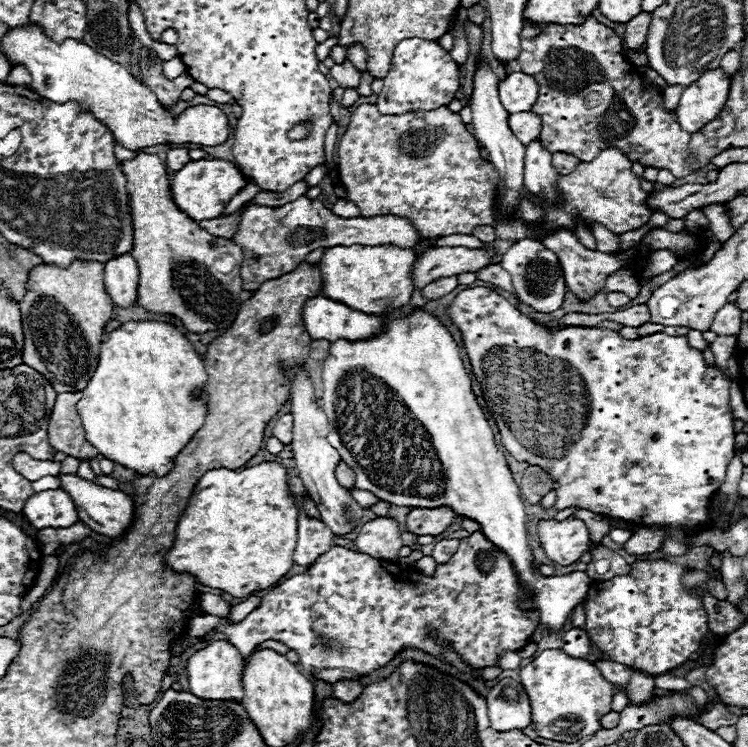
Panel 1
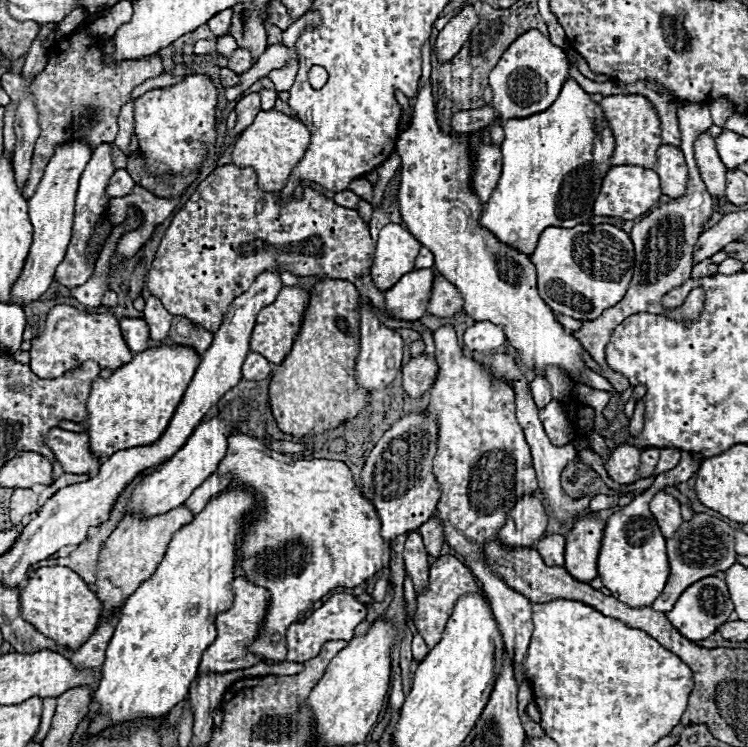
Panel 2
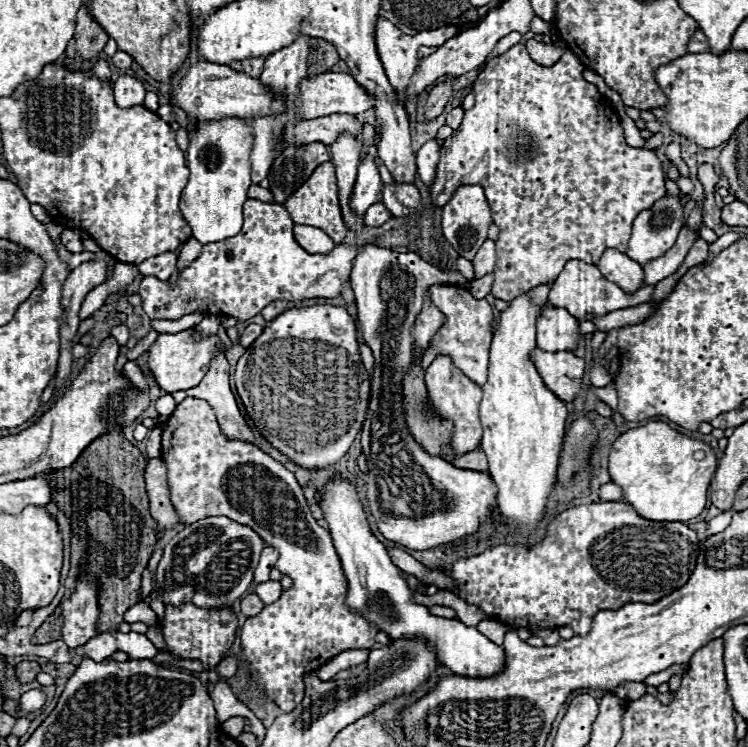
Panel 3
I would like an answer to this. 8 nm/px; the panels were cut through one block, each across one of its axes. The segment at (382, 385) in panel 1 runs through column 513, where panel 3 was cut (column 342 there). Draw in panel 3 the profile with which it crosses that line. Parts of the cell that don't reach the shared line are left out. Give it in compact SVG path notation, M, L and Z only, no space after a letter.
M340 476L330 478L320 490L320 494L322 498L318 504L324 512L324 520L328 522L336 552L342 560L344 574L348 578L346 604L354 612L362 614L368 622L374 622L392 640L422 636L424 640L432 642L438 660L458 676L496 676L496 672L504 672L502 646L490 642L476 628L470 628L460 620L432 616L426 606L414 604L410 600L414 592L408 590L402 578L402 570L390 562L386 546L378 542L376 536L372 534L358 492L346 478Z

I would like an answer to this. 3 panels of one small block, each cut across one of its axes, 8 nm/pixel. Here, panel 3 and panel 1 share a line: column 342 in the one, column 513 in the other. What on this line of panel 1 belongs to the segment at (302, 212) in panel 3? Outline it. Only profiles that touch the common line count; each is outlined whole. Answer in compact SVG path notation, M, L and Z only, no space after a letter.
M360 104L346 126L338 142L338 174L340 184L346 190L350 202L354 202L360 210L362 218L398 214L406 216L422 236L448 236L448 234L472 234L472 230L480 224L492 224L496 228L498 238L522 240L536 238L538 232L530 230L522 220L514 218L508 224L494 222L494 198L498 174L490 162L480 158L478 142L462 122L460 114L448 108L436 108L432 112L416 110L406 114L380 114L376 104Z

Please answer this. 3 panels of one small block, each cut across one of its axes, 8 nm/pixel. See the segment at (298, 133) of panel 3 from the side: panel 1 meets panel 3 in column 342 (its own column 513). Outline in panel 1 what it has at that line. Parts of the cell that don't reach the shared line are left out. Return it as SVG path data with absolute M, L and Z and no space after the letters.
M518 112L516 116L510 116L508 120L510 120L510 130L524 146L528 146L532 140L540 136L542 120L534 112Z

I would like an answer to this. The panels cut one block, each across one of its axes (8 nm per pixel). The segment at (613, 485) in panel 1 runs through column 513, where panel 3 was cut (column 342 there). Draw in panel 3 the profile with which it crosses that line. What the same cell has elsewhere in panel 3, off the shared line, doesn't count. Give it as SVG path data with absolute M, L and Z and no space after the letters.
M314 304L290 308L276 316L262 332L262 336L238 360L234 382L262 436L288 458L304 468L326 468L338 462L360 432L364 412L368 408L370 384L362 366L356 324L346 306Z

